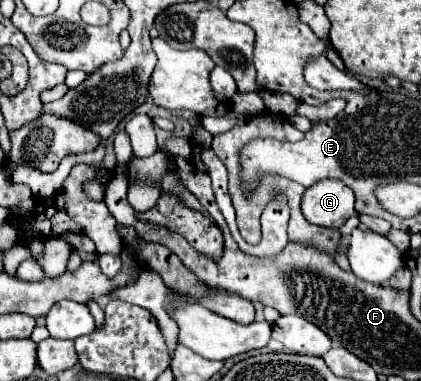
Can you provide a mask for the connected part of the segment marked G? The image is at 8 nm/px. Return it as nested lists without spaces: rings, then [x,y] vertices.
[[[323,179],[303,193],[301,211],[313,225],[339,229],[349,217],[355,215],[353,203],[355,195],[347,185],[343,185],[343,181]]]

